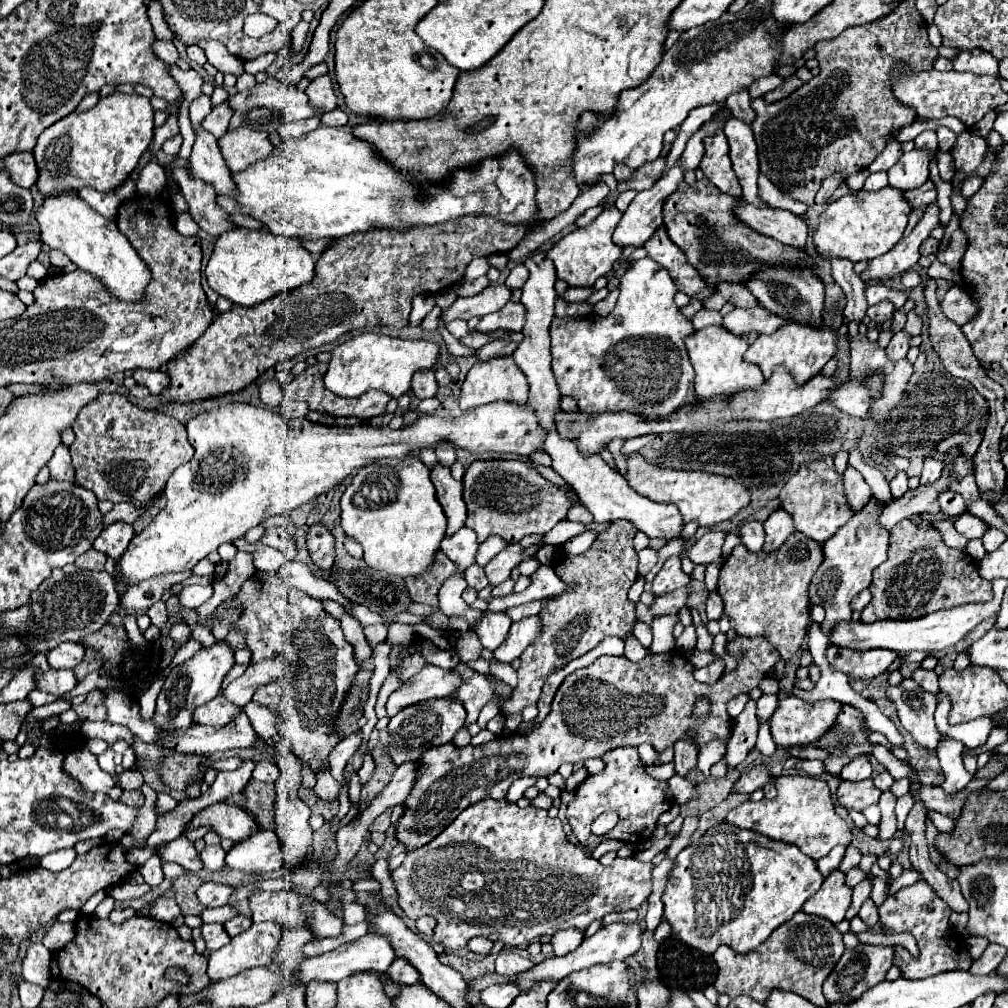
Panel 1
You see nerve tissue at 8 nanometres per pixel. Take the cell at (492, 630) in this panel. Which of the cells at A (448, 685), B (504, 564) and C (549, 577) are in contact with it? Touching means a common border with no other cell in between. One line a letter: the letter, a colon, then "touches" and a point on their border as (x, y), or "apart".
A: apart
B: apart
C: touches (496, 610)

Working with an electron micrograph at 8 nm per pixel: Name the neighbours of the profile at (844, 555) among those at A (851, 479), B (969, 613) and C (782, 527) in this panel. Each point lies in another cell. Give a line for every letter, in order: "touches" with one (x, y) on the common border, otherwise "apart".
A: touches (864, 507)
B: touches (839, 621)
C: apart

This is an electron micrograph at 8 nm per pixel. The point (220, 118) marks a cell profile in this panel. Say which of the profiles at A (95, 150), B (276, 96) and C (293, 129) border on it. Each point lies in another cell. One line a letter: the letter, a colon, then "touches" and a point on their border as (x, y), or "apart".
A: apart
B: touches (233, 114)
C: apart

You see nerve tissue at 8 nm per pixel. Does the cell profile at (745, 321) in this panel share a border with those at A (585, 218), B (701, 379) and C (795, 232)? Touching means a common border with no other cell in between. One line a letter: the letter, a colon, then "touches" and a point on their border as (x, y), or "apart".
A: apart
B: touches (732, 331)
C: apart

